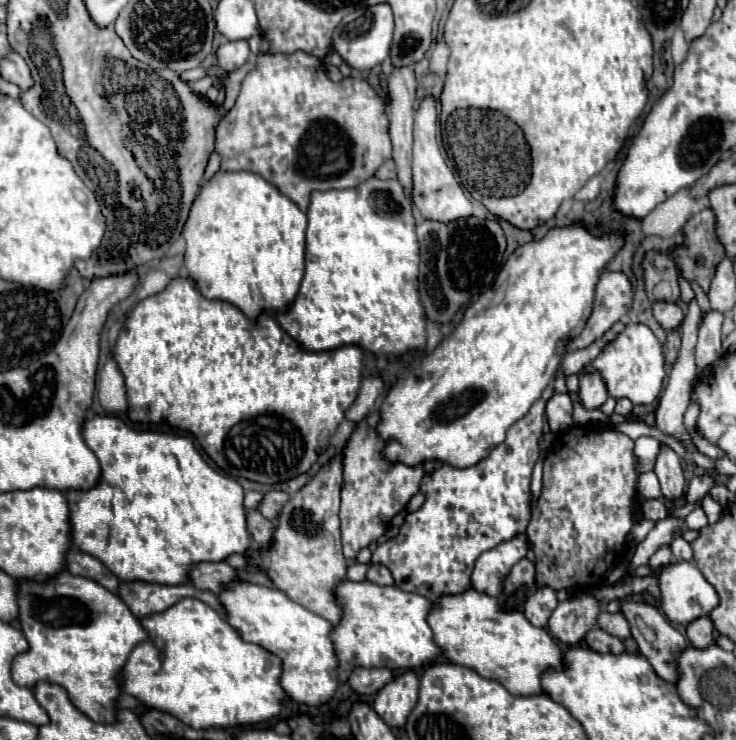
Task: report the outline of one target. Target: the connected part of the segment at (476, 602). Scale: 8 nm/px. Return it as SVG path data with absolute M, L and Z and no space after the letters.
M467 589L459 595L441 595L439 599L433 601L433 607L429 611L429 627L433 631L433 641L439 645L441 653L455 665L469 667L483 675L485 679L495 679L507 687L513 695L537 695L541 693L541 683L539 677L545 669L559 669L561 667L561 657L563 651L559 645L553 641L553 637L543 629L531 625L521 611L507 611L503 601L491 595L483 595L475 589Z

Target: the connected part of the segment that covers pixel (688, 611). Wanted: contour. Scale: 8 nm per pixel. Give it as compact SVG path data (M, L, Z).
M679 561L679 563L673 563L673 565L665 567L665 569L661 569L659 589L661 589L661 609L665 611L665 615L673 623L687 625L693 619L697 619L701 615L707 615L719 603L717 591L705 581L701 571L689 561Z

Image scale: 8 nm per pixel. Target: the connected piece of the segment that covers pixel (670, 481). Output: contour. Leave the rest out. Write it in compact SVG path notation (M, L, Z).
M663 445L659 449L657 461L655 461L655 475L659 477L663 497L667 497L671 501L683 497L685 479L683 479L681 461L679 461L677 453L669 445Z

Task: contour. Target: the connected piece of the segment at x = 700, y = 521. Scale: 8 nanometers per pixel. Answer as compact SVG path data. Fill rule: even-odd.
M695 507L687 517L685 517L685 525L687 525L687 529L701 529L701 527L705 527L707 525L707 517L705 517L705 513L703 513L703 509L701 507Z

